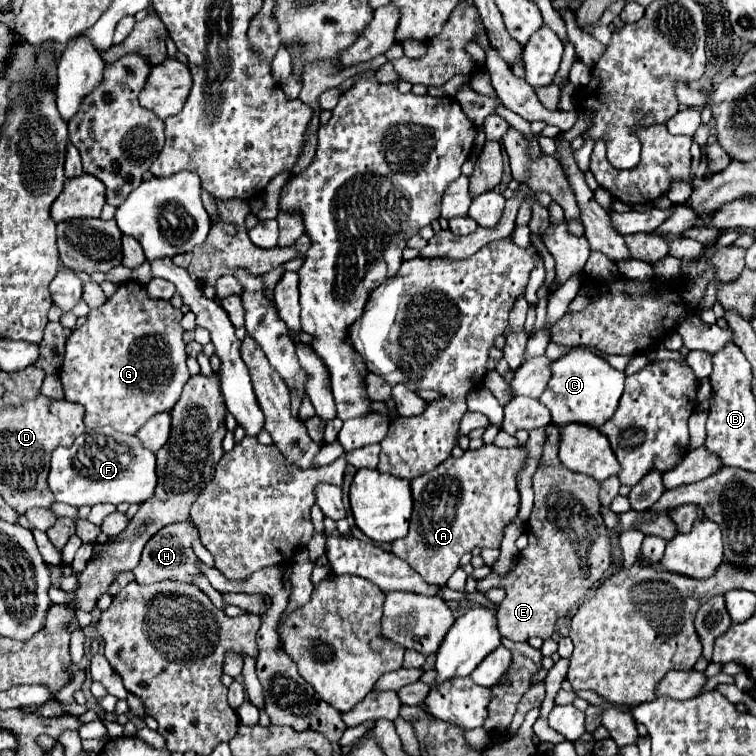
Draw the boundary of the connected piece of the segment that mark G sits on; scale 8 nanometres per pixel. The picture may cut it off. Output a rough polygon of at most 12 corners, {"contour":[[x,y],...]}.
{"contour":[[122,283],[60,371],[86,429],[136,433],[184,383],[182,311]]}

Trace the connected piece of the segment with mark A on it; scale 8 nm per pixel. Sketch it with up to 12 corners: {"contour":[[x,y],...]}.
{"contour":[[482,445],[410,481],[392,543],[446,585],[518,515],[526,449]]}

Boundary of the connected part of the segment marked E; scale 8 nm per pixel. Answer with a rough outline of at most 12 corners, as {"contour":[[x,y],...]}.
{"contour":[[547,426],[498,631],[548,639],[610,567],[600,483]]}

